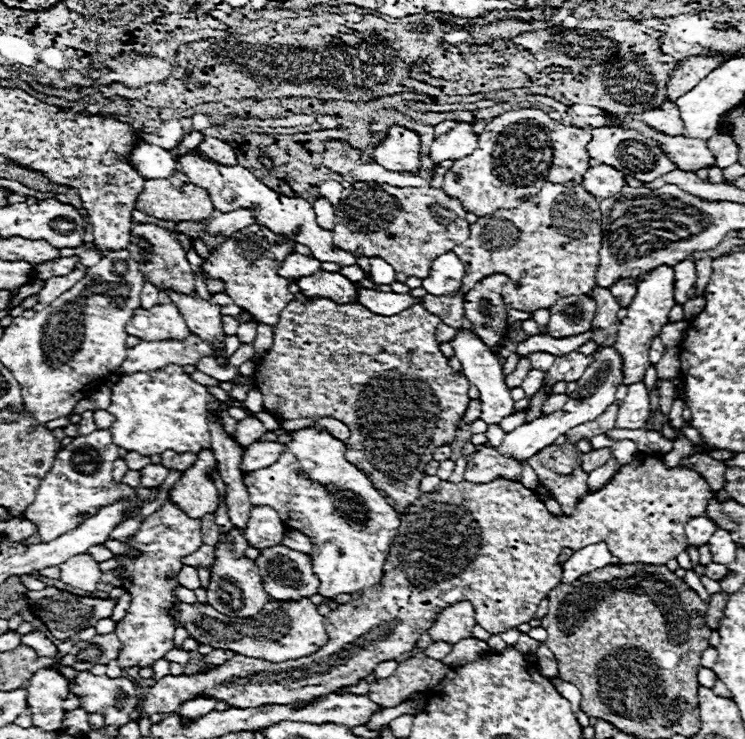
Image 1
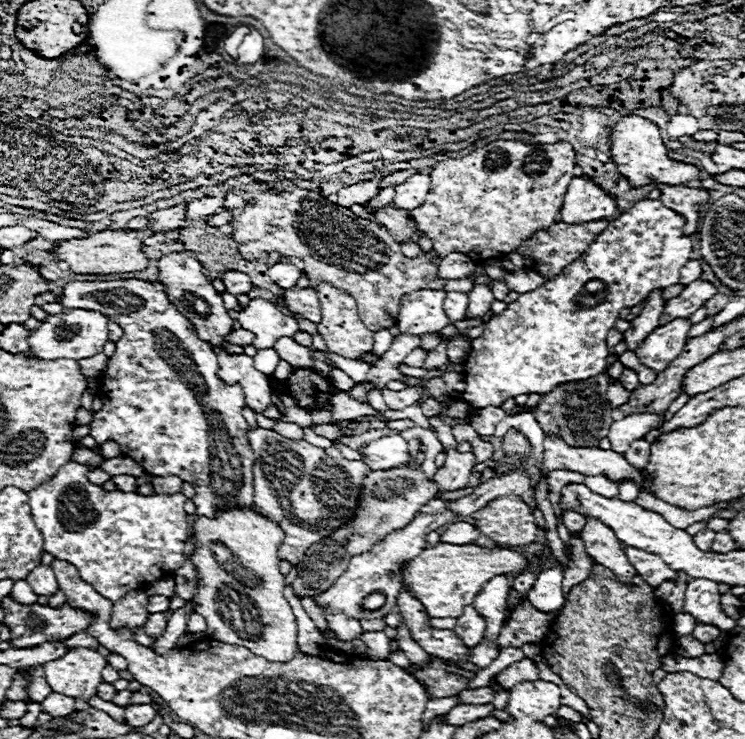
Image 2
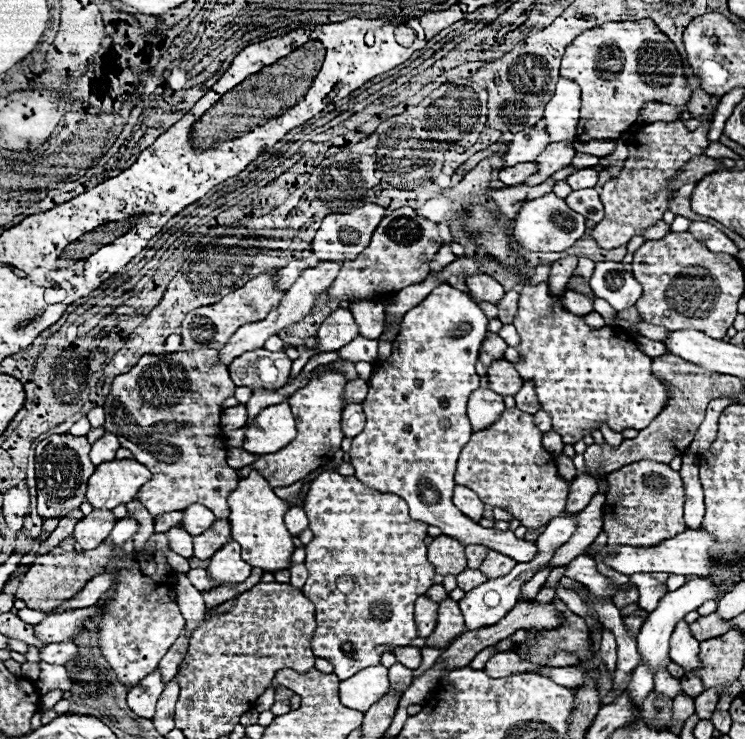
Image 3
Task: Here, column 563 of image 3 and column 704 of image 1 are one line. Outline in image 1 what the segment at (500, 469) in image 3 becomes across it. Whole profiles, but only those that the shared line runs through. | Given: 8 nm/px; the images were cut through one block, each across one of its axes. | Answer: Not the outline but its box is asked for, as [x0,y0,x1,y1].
[132,452,714,722]

